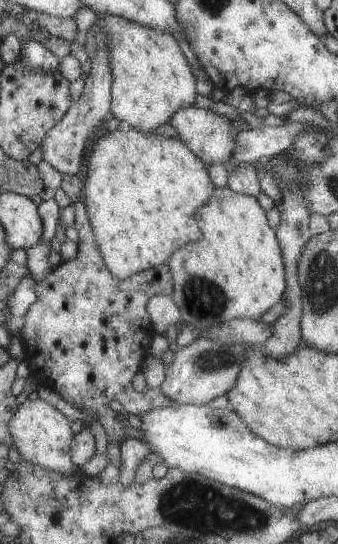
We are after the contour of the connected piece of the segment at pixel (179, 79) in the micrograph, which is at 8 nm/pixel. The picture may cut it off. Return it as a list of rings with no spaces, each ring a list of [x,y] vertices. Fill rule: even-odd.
[[[98,16],[105,26],[105,40],[109,46],[109,65],[112,71],[111,102],[108,117],[125,122],[143,134],[167,124],[169,118],[181,108],[193,106],[195,80],[171,34],[117,18]]]

